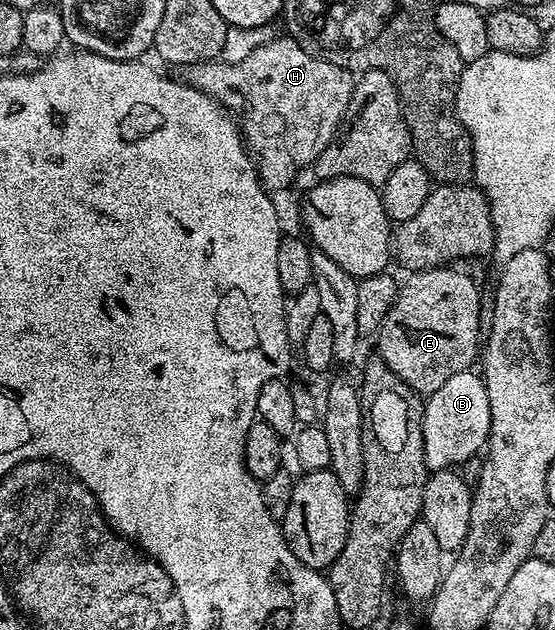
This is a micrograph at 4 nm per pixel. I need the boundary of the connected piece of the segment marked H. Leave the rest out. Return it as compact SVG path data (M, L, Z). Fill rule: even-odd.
M277 37L262 45L262 49L254 49L254 53L237 63L192 63L183 68L182 79L189 87L209 95L225 111L235 116L244 145L255 162L256 172L260 174L260 183L265 191L277 193L276 191L291 185L292 178L296 175L296 167L302 166L308 158L309 162L320 155L322 149L330 145L330 141L340 130L340 122L350 105L354 75L330 61L306 53L306 49L302 49L298 41L290 37Z

